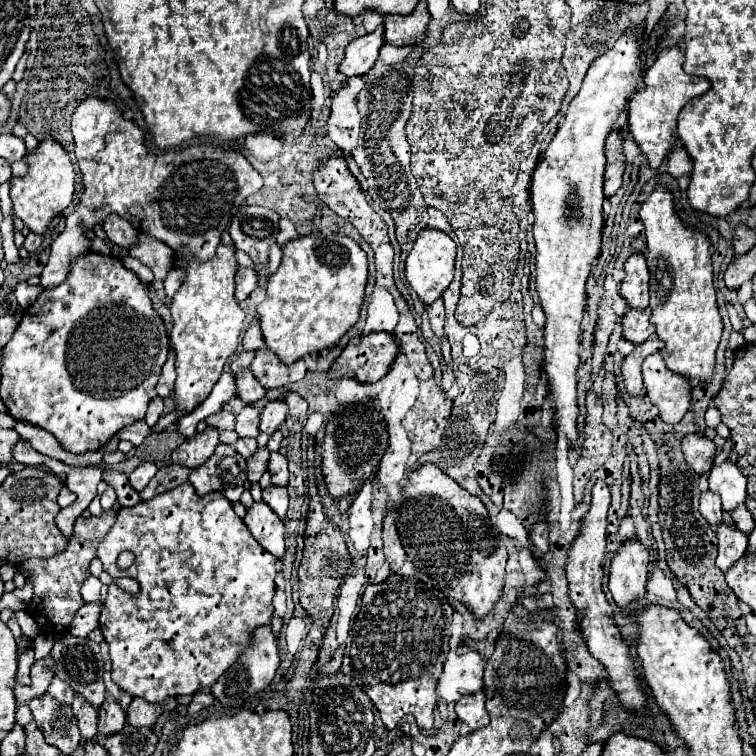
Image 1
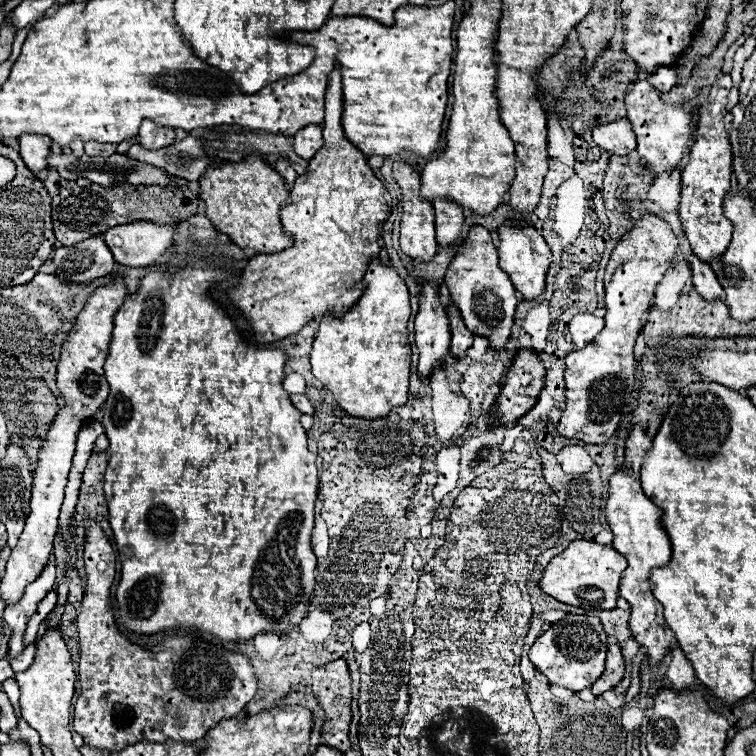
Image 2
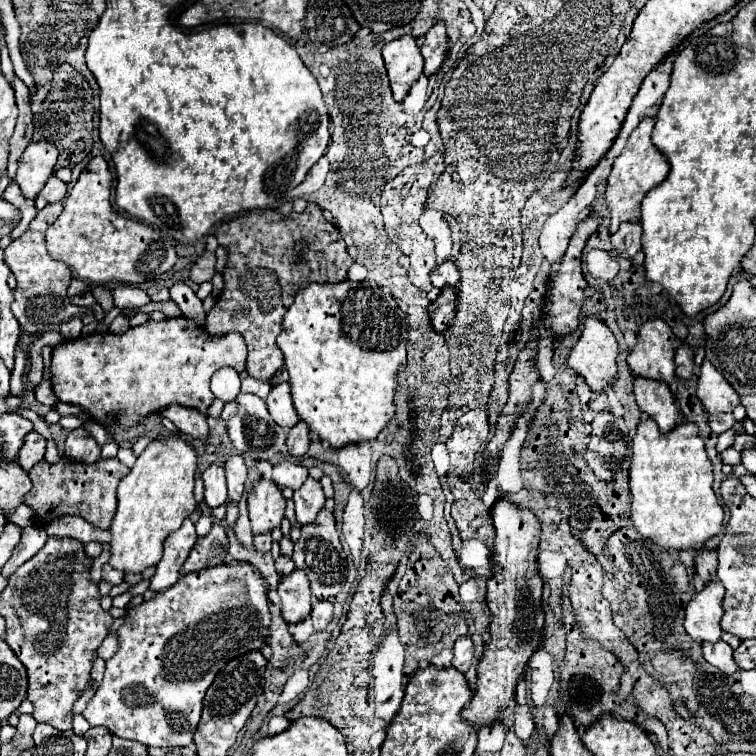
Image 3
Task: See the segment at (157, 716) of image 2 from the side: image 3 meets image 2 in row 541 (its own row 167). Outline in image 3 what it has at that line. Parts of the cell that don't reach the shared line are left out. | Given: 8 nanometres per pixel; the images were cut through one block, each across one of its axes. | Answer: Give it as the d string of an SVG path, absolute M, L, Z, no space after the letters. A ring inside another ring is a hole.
M96 156L88 162L72 192L64 198L62 214L46 230L46 246L54 260L64 262L80 280L92 284L144 284L176 264L176 250L158 230L124 218L110 204L112 176L106 160Z

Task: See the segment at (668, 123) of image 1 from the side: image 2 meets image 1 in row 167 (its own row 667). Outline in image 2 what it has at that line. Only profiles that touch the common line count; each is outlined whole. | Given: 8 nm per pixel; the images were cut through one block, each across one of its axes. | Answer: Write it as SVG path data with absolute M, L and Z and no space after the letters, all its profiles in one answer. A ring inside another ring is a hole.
M636 424L634 430L630 432L630 436L626 438L626 446L624 446L626 462L610 478L610 490L608 490L610 496L608 496L608 504L606 504L606 518L608 518L608 524L614 532L614 542L612 542L614 550L618 550L620 554L624 554L628 558L628 568L622 574L620 596L626 598L632 606L630 620L628 620L632 638L642 648L646 648L646 654L650 658L650 668L658 670L662 658L672 648L676 648L676 638L664 622L662 604L650 592L650 572L652 572L652 568L662 568L670 562L672 548L670 548L670 540L668 540L666 532L660 526L662 508L658 508L650 498L646 498L646 494L642 492L642 486L640 486L640 470L642 470L644 456L648 454L648 450L650 450L650 440L646 436L646 430Z

